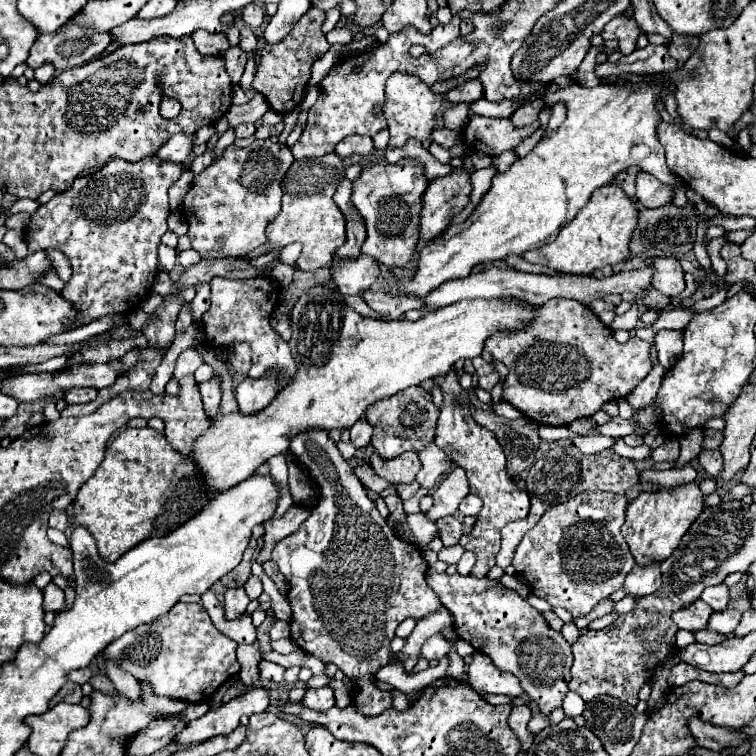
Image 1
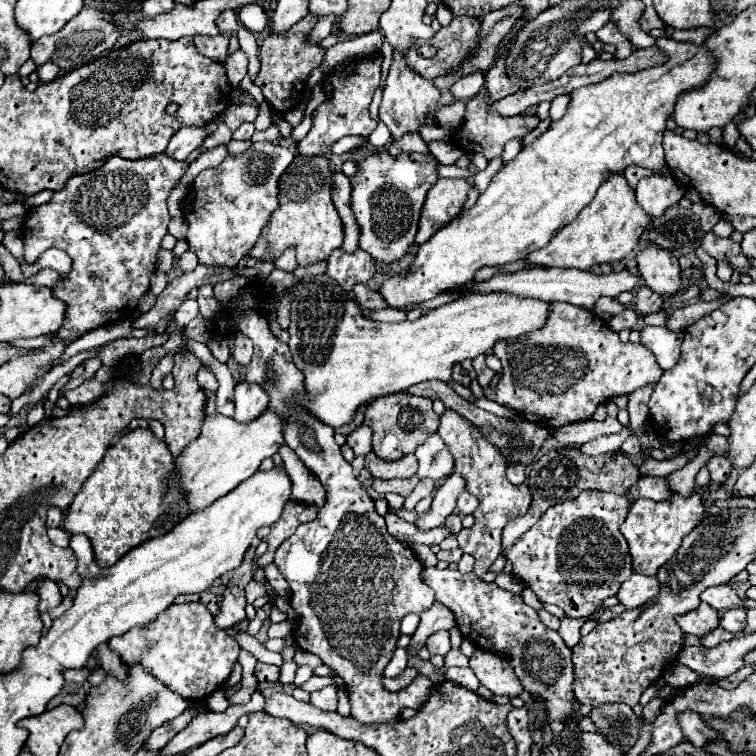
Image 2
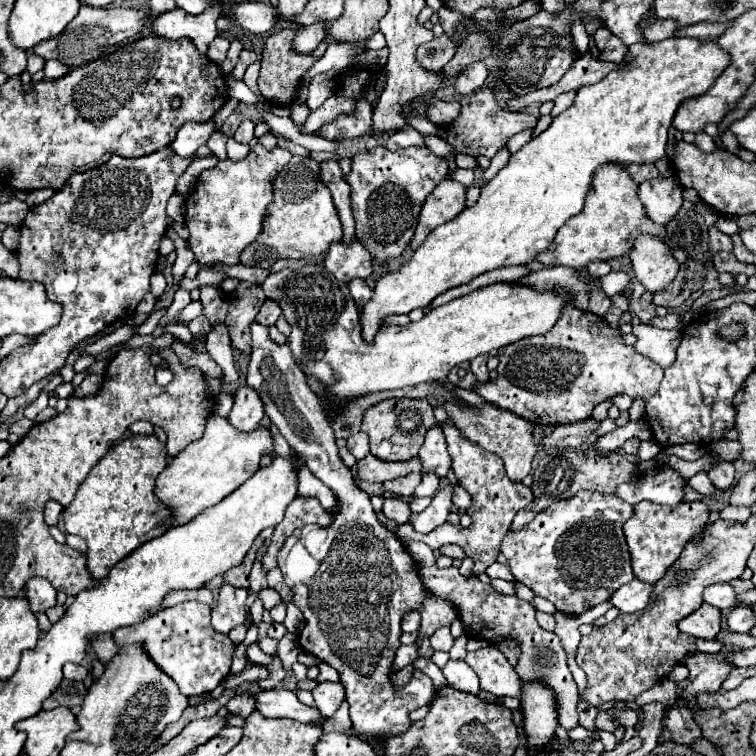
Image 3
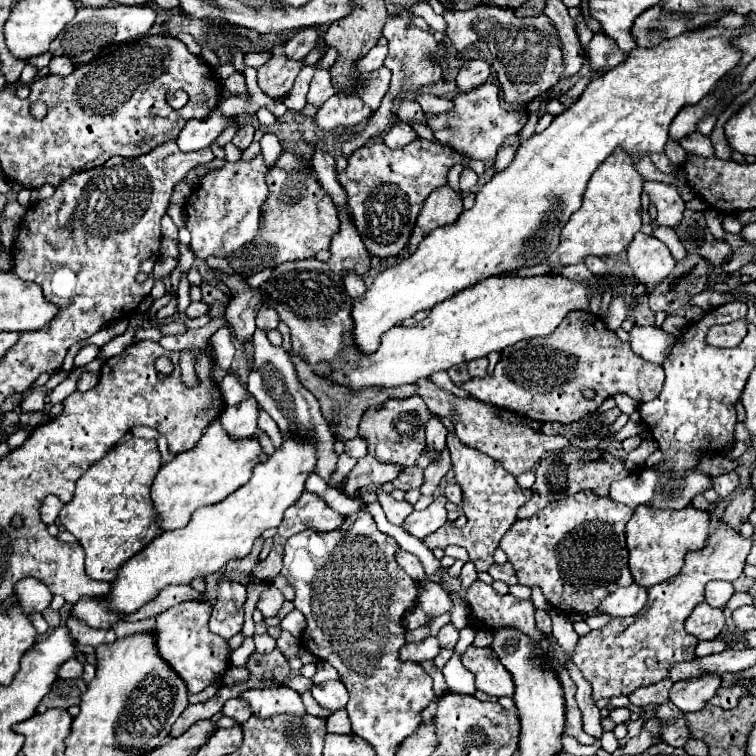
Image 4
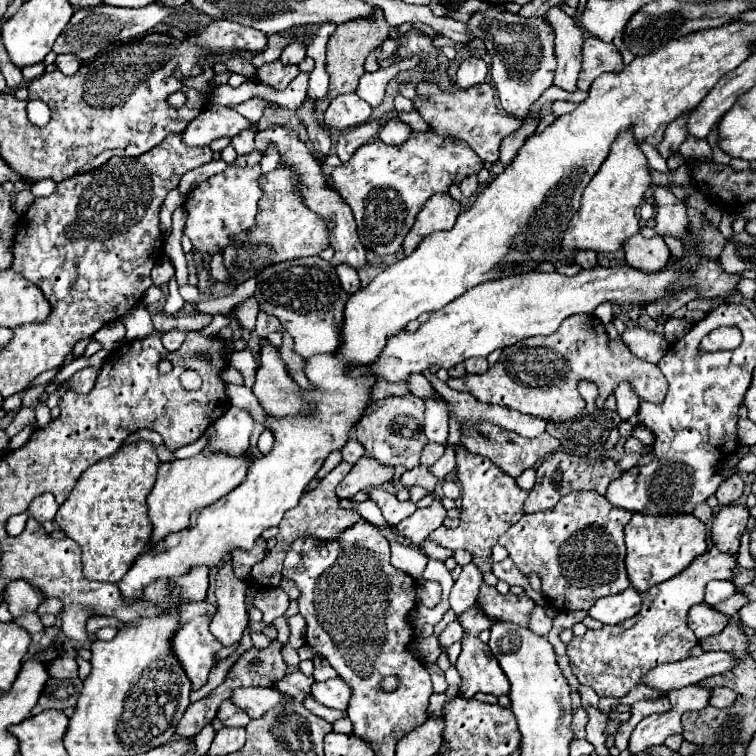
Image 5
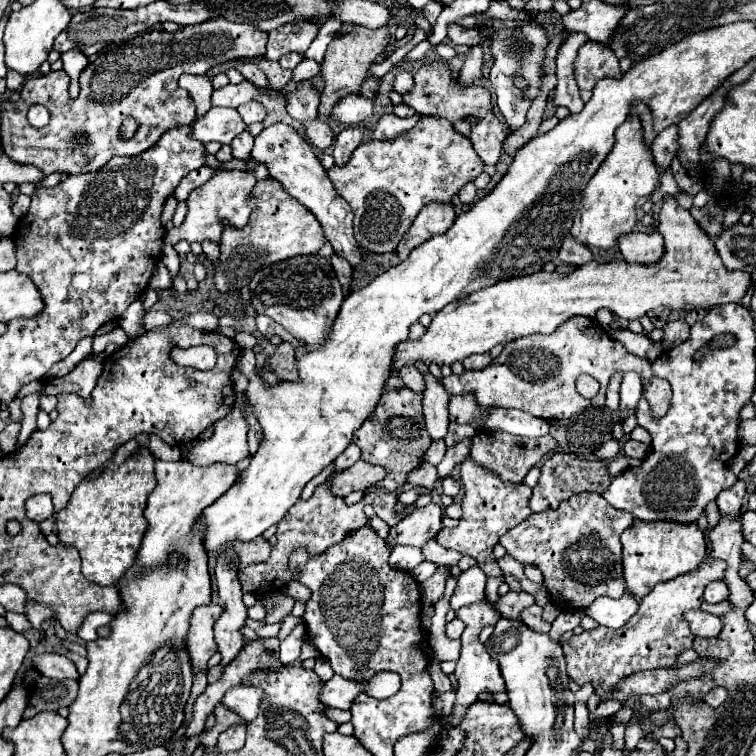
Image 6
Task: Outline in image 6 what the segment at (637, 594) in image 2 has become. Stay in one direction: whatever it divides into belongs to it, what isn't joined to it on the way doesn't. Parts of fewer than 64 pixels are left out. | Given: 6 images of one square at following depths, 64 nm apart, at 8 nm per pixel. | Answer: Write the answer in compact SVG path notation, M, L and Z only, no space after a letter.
M626 592L622 598L600 598L600 600L594 600L592 606L588 606L584 610L584 614L590 616L592 620L596 620L600 626L618 630L618 628L622 628L628 622L628 618L636 610L638 610L638 600Z

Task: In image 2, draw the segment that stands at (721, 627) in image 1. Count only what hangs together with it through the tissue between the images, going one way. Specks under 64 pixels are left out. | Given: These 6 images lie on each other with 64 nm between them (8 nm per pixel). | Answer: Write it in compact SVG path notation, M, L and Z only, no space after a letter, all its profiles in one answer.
M732 608L720 618L720 626L728 632L742 632L746 624L746 608Z

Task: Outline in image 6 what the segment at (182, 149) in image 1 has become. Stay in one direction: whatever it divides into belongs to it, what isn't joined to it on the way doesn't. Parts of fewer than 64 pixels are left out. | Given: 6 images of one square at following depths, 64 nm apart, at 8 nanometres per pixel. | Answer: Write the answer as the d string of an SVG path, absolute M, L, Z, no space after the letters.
M210 108L208 114L202 120L196 120L192 124L194 128L194 138L200 142L210 142L216 140L220 144L230 144L234 136L244 132L244 122L234 108Z

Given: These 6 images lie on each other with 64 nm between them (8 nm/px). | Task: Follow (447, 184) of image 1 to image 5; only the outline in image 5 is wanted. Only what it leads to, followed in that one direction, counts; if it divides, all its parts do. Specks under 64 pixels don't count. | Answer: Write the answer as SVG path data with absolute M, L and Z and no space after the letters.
M438 194L438 196L432 196L424 208L420 210L414 226L410 228L408 236L404 238L404 244L402 244L402 250L404 250L404 256L408 256L410 252L416 250L416 246L432 232L438 232L438 230L450 230L456 222L460 214L460 204L450 196L450 194Z

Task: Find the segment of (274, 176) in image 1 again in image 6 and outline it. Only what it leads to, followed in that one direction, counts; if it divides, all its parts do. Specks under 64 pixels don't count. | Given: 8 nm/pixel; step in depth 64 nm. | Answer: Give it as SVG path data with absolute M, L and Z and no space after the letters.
M220 170L216 176L212 176L206 184L202 184L200 188L192 190L186 204L188 204L188 214L186 220L182 222L180 228L170 228L164 234L164 242L166 244L178 244L180 240L188 240L188 242L204 242L204 240L214 240L220 242L220 234L222 234L222 220L228 220L232 226L242 228L244 224L248 224L248 216L256 206L256 200L250 196L252 188L256 184L254 172L250 170Z

